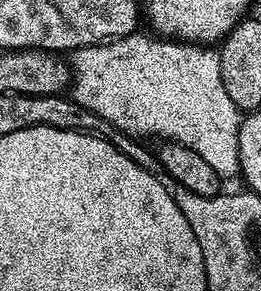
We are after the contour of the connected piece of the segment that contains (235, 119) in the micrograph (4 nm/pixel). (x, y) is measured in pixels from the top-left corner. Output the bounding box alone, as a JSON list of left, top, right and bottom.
[70,34,242,178]

